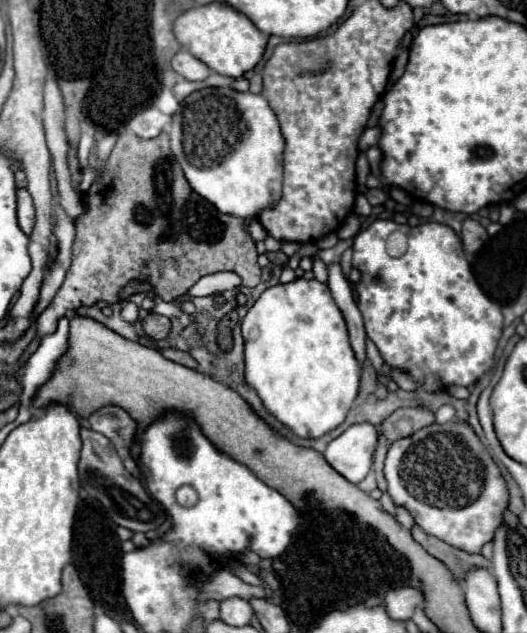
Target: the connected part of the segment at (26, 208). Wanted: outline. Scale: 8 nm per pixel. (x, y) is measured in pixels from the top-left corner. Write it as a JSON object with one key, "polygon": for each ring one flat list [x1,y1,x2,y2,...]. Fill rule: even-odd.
{"polygon":[[25,188,17,192,17,218,19,218,21,230,29,236,35,226,35,206,33,206,31,194]]}

